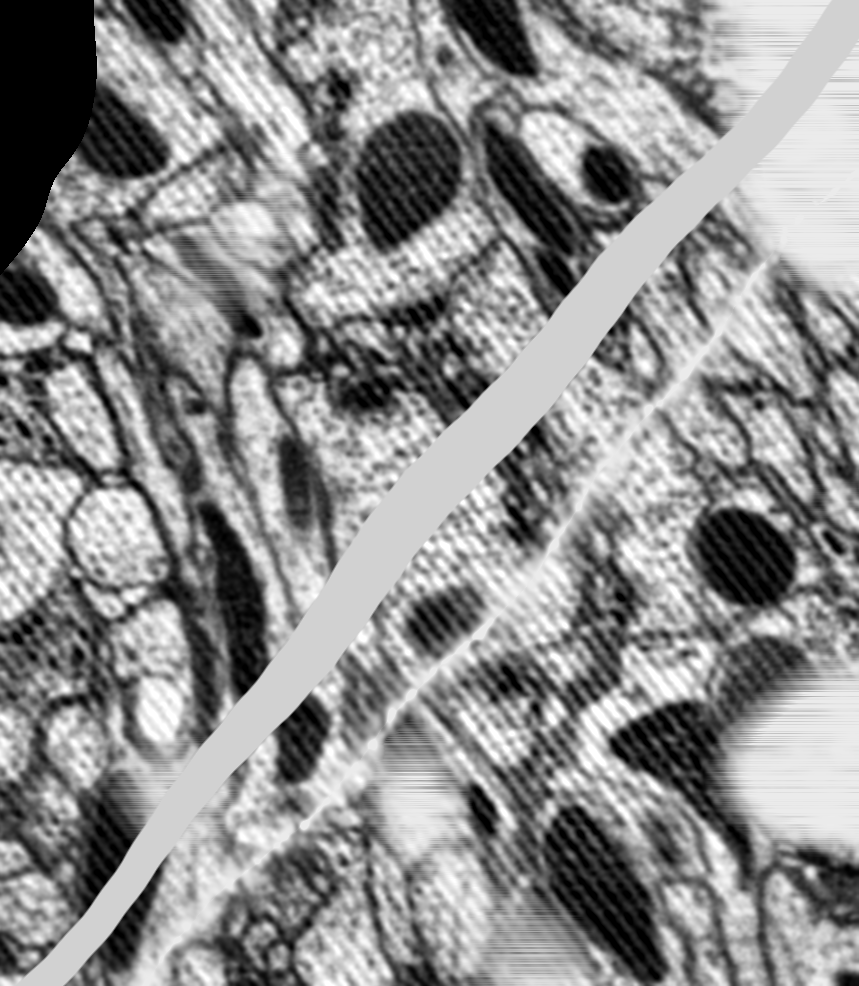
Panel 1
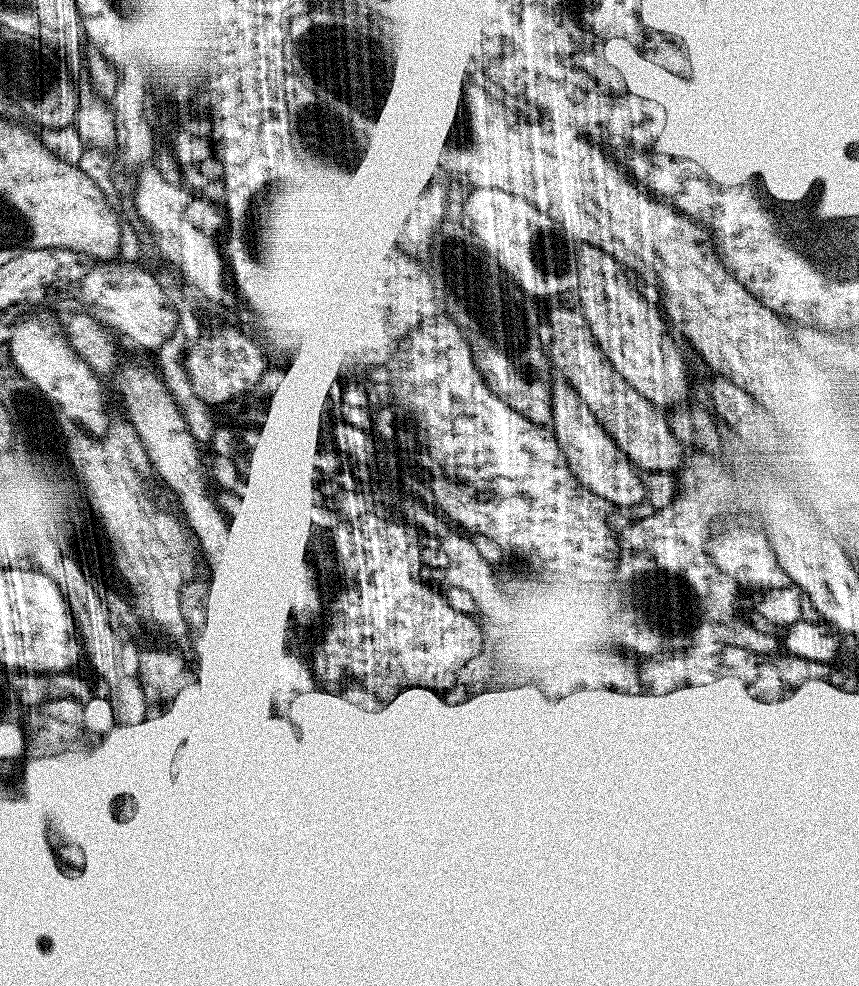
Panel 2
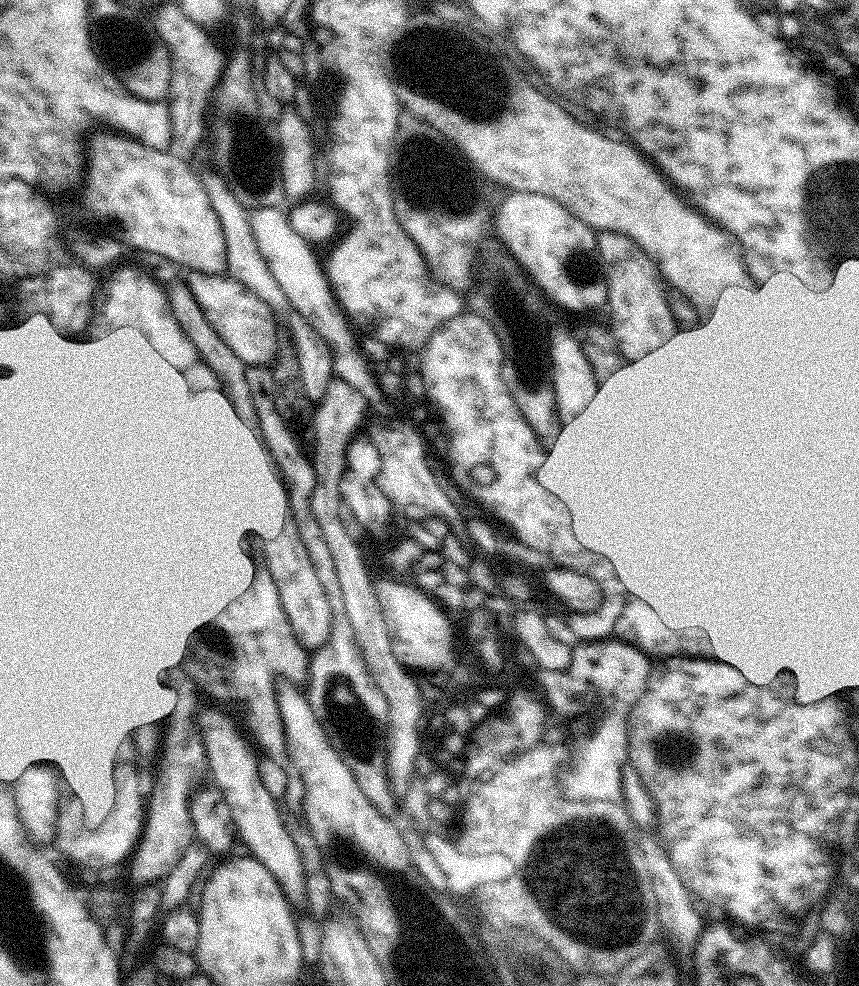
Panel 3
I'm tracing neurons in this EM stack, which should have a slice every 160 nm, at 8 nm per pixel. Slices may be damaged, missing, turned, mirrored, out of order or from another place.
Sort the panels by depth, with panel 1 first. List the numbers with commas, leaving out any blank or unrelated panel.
1, 2, 3

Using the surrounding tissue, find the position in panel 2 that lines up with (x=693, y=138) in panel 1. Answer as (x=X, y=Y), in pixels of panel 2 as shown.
(x=621, y=193)

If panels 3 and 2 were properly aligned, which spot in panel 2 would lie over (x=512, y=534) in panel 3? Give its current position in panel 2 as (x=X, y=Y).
(x=498, y=539)

